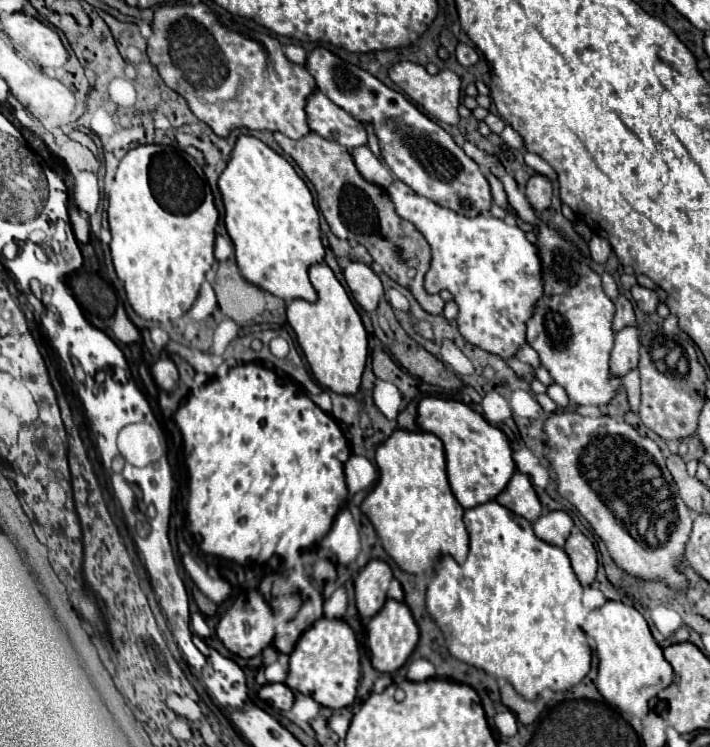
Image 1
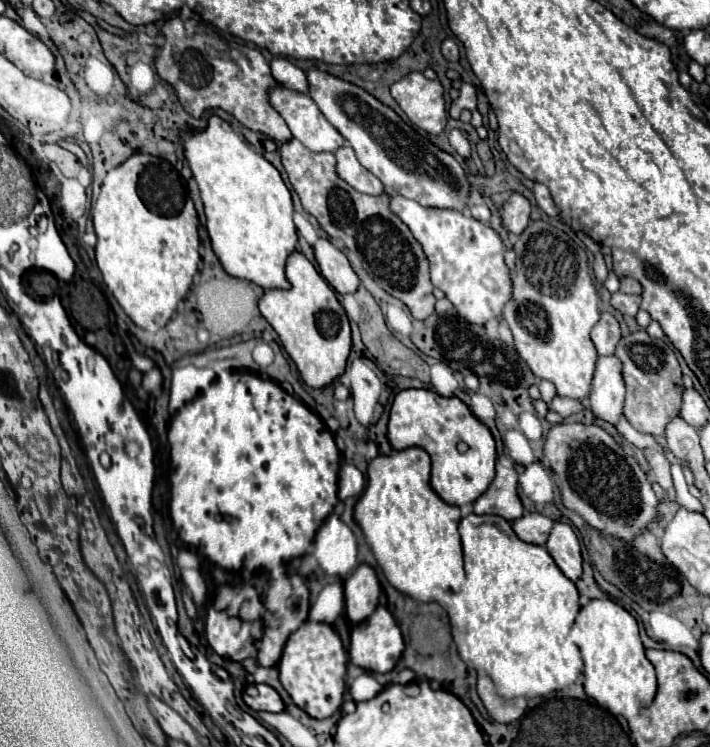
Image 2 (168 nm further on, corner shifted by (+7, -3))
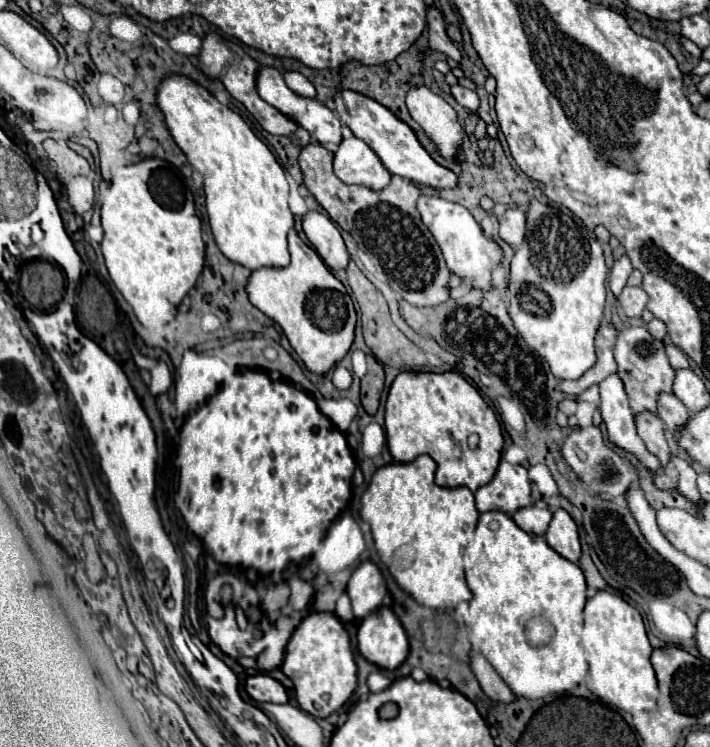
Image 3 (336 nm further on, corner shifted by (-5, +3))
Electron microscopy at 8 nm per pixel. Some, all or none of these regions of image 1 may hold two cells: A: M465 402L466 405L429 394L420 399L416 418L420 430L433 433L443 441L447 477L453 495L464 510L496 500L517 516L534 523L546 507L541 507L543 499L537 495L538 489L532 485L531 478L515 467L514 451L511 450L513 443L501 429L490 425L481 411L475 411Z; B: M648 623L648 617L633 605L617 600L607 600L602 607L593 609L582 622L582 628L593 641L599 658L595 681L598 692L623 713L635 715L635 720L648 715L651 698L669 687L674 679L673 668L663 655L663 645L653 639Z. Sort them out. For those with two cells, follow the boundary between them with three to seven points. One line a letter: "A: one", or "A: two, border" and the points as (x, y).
A: two, border (518, 470), (510, 478), (496, 499)
B: one

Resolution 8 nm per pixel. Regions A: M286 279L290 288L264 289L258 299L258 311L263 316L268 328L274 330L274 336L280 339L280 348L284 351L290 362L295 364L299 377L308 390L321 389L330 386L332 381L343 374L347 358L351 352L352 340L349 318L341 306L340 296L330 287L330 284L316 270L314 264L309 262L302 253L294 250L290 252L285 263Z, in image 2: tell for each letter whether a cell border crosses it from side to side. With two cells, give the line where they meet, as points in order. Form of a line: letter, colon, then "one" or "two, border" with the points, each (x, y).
A: one

